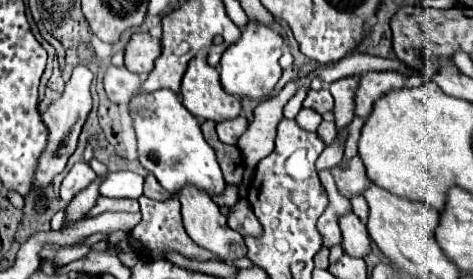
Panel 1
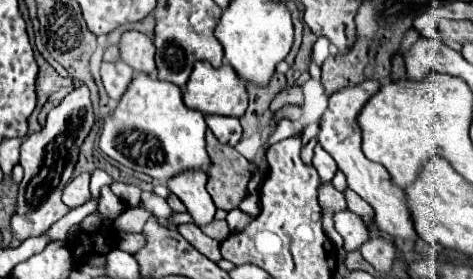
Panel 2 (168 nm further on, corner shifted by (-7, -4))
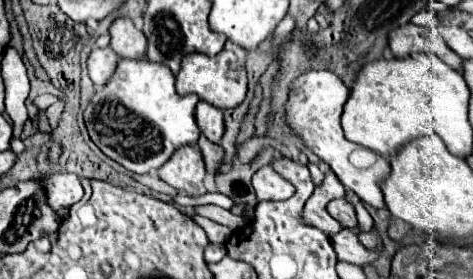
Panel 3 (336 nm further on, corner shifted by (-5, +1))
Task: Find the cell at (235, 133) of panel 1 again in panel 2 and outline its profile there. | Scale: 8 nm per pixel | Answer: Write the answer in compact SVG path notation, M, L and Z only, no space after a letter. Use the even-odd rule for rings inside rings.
M208 115L206 117L206 125L208 125L208 129L214 133L214 137L220 143L226 143L226 145L234 147L242 137L242 127L240 127L240 121L236 117Z

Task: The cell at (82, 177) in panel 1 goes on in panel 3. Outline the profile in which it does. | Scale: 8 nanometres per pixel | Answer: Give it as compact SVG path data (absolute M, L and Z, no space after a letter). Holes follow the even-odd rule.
M70 172L60 174L46 174L42 180L46 192L48 192L48 204L58 210L60 206L72 206L84 196L84 188L80 184L80 178Z

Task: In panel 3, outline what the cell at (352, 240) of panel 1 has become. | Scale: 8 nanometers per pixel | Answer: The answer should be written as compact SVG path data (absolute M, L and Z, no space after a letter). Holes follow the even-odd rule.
M344 198L340 200L332 200L326 208L330 212L332 218L336 218L340 222L342 228L354 228L358 226L358 220L356 220L356 212L354 212L354 206L350 202L346 202Z

